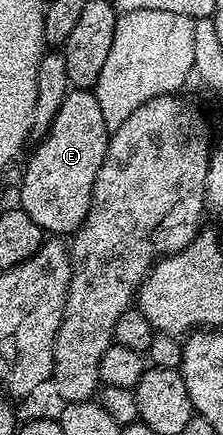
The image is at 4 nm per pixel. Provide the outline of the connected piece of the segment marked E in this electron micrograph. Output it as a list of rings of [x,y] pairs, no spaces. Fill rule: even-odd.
[[[71,90],[68,91],[65,102],[61,102],[61,110],[57,110],[57,114],[53,118],[51,127],[47,129],[43,140],[35,148],[35,157],[27,164],[27,169],[23,172],[23,181],[19,184],[19,200],[17,200],[18,207],[25,210],[25,214],[29,214],[29,218],[33,218],[33,222],[37,222],[37,226],[41,226],[44,233],[54,234],[59,238],[67,238],[82,226],[85,218],[91,209],[91,195],[93,194],[93,182],[97,178],[97,170],[101,170],[101,162],[107,156],[107,141],[109,139],[109,129],[105,122],[105,114],[101,114],[101,106],[97,106],[97,98],[94,91],[91,90]]]

